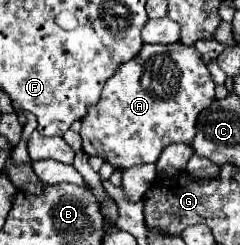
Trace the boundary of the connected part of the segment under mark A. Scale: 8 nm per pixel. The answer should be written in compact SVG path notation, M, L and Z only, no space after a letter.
M181 42L165 44L165 46L163 46L163 44L143 44L143 48L139 50L139 54L137 54L133 60L129 60L127 64L121 64L121 66L117 68L117 72L105 82L105 88L103 88L103 94L101 94L99 102L93 104L93 106L89 106L89 108L87 108L87 116L81 118L81 132L79 132L79 134L81 134L81 138L83 138L83 150L85 150L89 156L99 156L101 160L113 164L117 170L127 170L127 168L131 168L131 166L157 162L157 158L159 158L159 154L161 154L161 150L163 150L165 146L169 146L169 144L179 144L179 142L183 142L183 144L191 144L191 142L193 142L193 136L195 136L195 120L197 120L199 112L201 112L203 108L207 108L213 100L215 100L215 82L211 80L211 74L209 74L209 70L207 70L207 66L203 64L201 56L197 54L197 50L195 50L193 46L185 46L185 44L181 44Z

